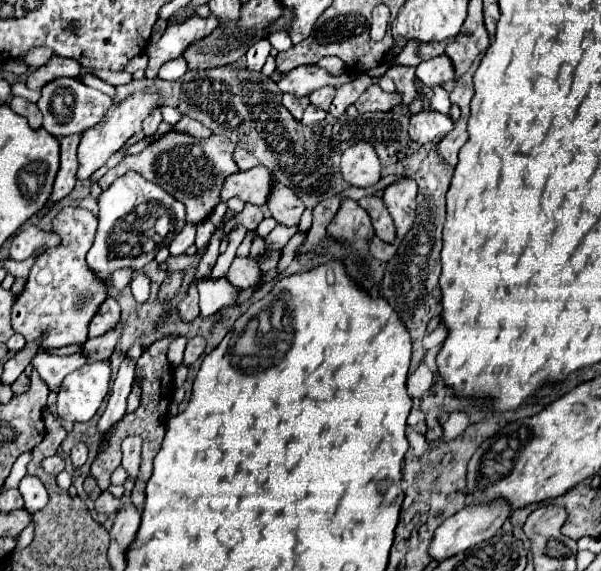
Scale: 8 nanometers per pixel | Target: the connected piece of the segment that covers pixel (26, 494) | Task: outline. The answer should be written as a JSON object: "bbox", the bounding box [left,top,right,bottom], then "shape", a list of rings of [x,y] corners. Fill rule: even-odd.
{"bbox":[19,474,49,514],"shape":[[[27,474],[27,476],[21,480],[21,484],[19,484],[19,492],[23,494],[23,498],[25,498],[25,508],[27,508],[31,514],[37,512],[37,510],[41,510],[41,508],[45,508],[45,504],[49,502],[49,494],[47,494],[43,482],[37,480],[37,476],[29,476],[29,474]]]}

